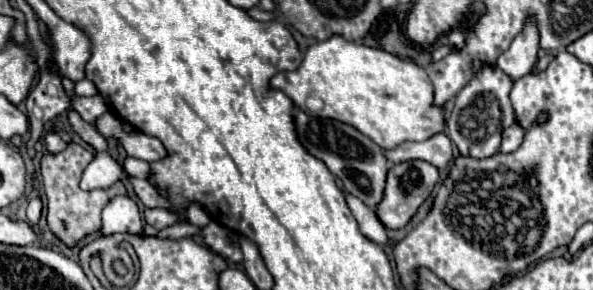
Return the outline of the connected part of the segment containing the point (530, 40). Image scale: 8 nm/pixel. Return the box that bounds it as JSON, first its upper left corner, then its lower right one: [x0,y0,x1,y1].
[498,20,538,82]

